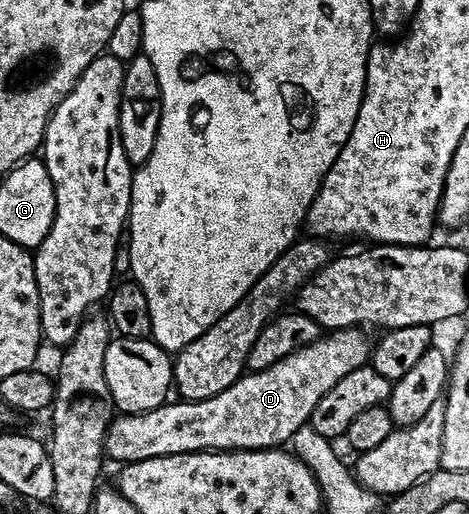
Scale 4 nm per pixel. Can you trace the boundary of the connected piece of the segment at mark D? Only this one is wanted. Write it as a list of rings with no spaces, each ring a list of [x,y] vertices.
[[[345,327],[342,329],[332,330],[330,333],[324,334],[317,341],[313,341],[309,345],[305,345],[300,351],[294,351],[285,356],[281,361],[277,361],[273,365],[269,365],[269,369],[261,369],[260,371],[247,371],[240,375],[237,381],[233,381],[233,385],[229,385],[229,389],[225,389],[221,393],[217,393],[208,399],[188,399],[186,401],[168,401],[163,406],[146,411],[140,415],[120,414],[118,417],[112,418],[109,426],[107,426],[107,436],[103,441],[103,450],[108,460],[116,459],[116,464],[126,465],[136,463],[142,459],[152,459],[153,457],[161,457],[162,455],[176,455],[177,453],[189,453],[190,451],[266,451],[268,449],[279,449],[284,445],[290,444],[293,433],[297,433],[297,429],[306,426],[311,418],[313,406],[321,401],[321,397],[325,395],[333,387],[341,381],[341,377],[345,377],[345,373],[353,373],[353,369],[364,366],[369,359],[369,339],[363,336],[364,332],[358,327]]]

